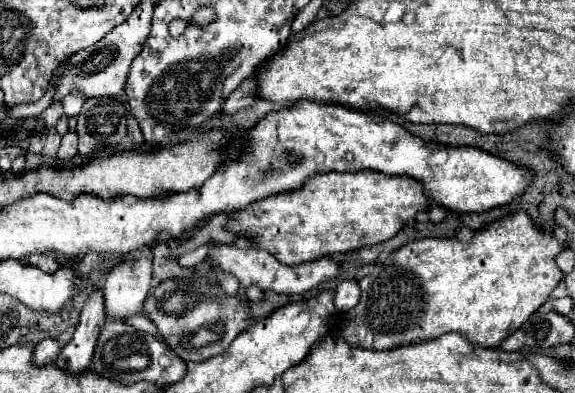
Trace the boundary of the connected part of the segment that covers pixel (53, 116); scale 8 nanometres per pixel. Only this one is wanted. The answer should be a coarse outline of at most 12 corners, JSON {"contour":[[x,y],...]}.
{"contour":[[60,102],[52,106],[36,120],[28,120],[28,126],[34,128],[38,120],[44,120],[48,126],[56,126],[64,114]]}

